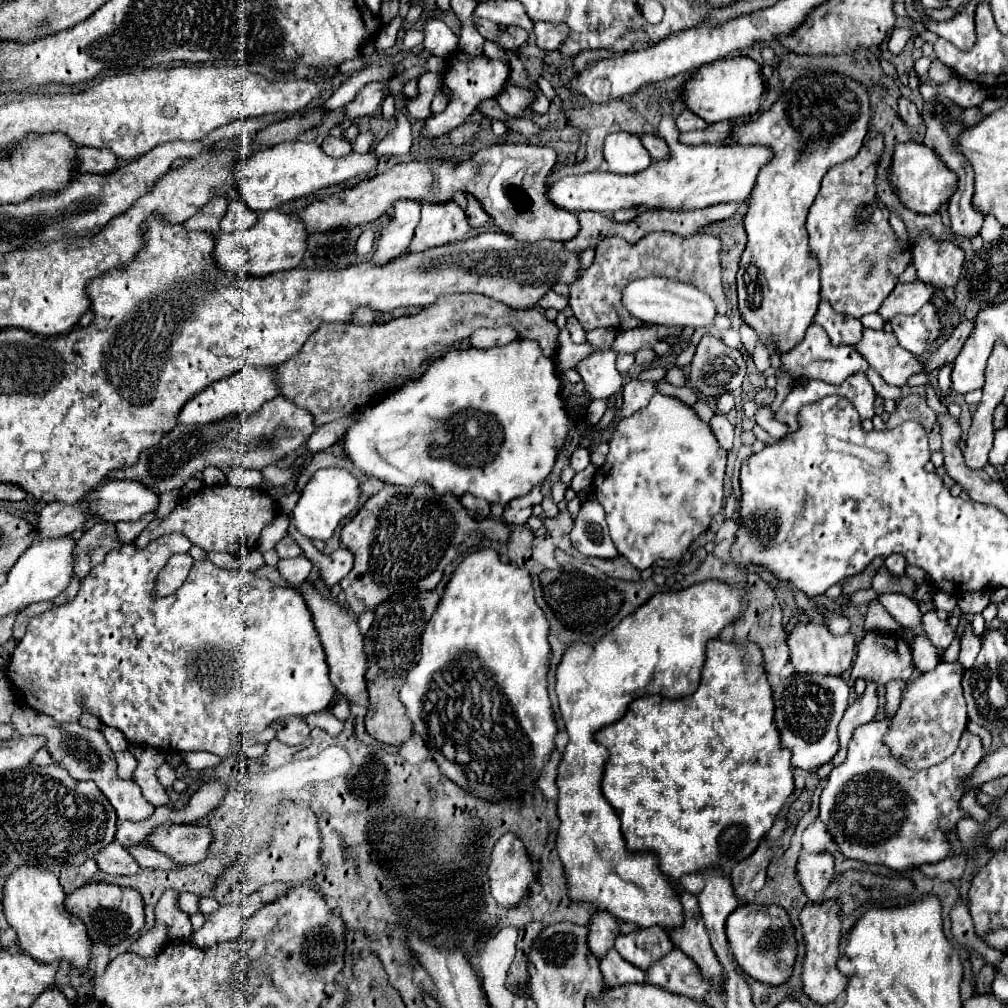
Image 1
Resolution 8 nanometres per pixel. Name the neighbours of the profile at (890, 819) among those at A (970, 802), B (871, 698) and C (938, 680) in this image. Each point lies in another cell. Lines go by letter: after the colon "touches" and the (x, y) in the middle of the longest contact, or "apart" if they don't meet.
A: touches (961, 806)
B: touches (848, 746)
C: touches (916, 768)

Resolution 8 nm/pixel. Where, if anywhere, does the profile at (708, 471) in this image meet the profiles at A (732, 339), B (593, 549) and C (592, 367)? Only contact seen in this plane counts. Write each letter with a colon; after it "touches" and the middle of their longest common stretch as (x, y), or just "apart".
A: apart
B: touches (607, 525)
C: apart

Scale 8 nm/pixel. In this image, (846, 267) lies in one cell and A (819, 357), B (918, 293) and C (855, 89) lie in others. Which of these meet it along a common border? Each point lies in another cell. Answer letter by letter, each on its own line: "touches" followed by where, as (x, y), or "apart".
A: apart
B: touches (887, 296)
C: touches (811, 206)

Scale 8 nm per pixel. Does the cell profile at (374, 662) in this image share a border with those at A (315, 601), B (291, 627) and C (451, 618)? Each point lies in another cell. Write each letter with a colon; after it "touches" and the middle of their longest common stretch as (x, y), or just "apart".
A: touches (366, 662)
B: apart
C: touches (413, 667)

